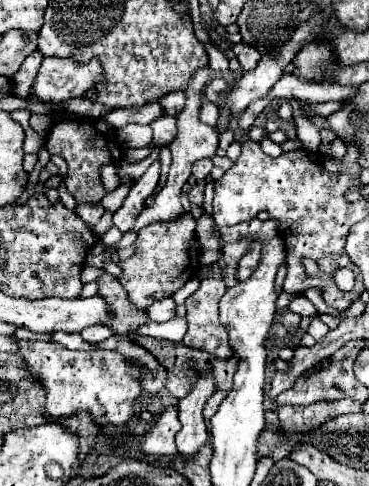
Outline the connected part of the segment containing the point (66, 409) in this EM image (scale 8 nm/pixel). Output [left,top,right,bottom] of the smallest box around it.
[16,340,144,426]

